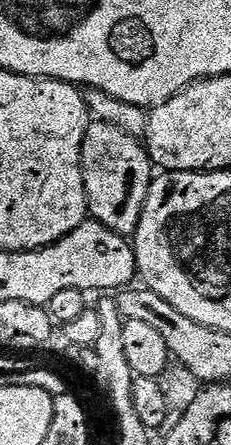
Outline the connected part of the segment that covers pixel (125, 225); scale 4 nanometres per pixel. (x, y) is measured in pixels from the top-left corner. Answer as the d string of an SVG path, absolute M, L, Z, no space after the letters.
M93 120L84 140L84 182L91 216L114 232L131 238L142 219L144 204L154 180L154 162L148 150L120 125Z

